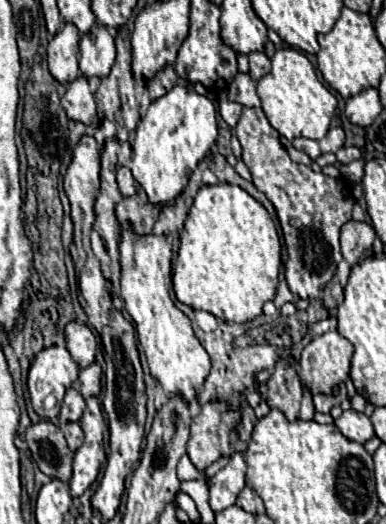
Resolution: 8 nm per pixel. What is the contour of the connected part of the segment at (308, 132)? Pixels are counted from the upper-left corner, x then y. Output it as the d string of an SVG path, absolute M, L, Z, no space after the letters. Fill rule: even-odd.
M292 47L278 49L272 57L272 69L258 81L258 97L270 125L286 139L308 137L322 139L336 111L336 97L318 81L312 63L304 53Z

